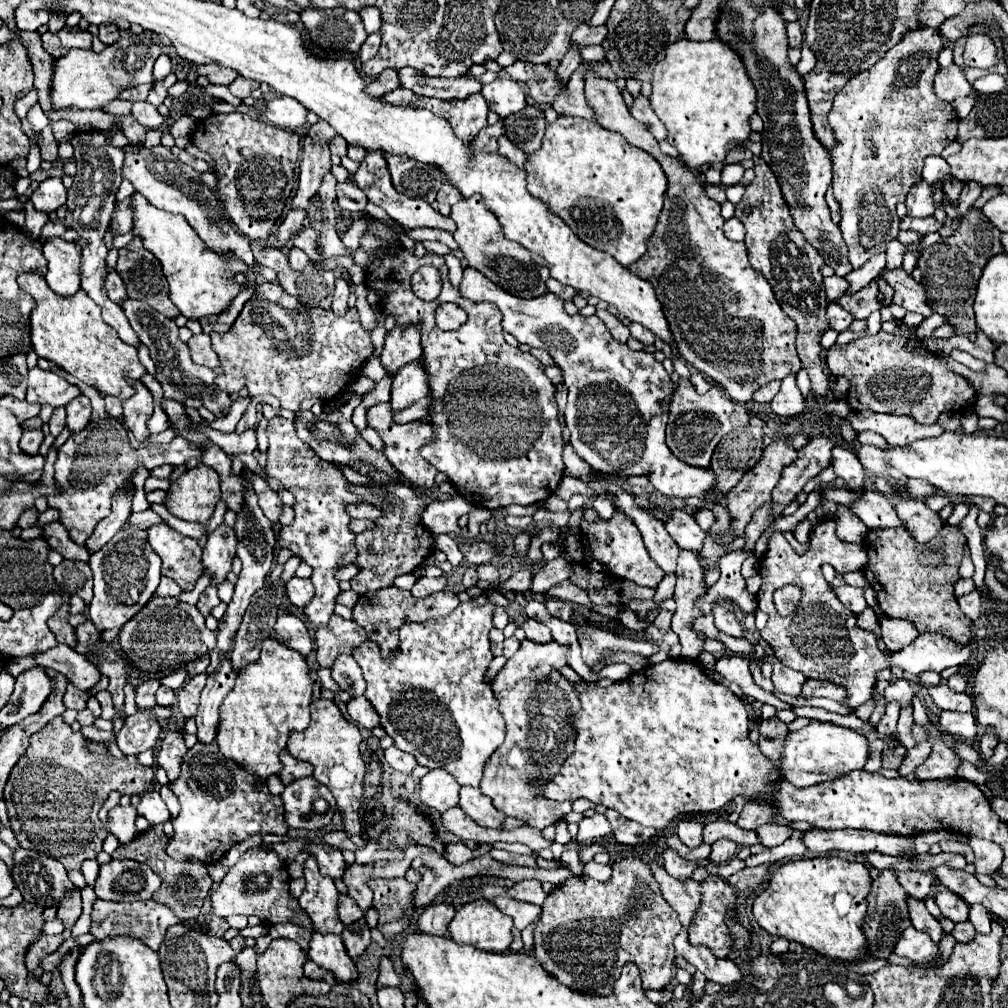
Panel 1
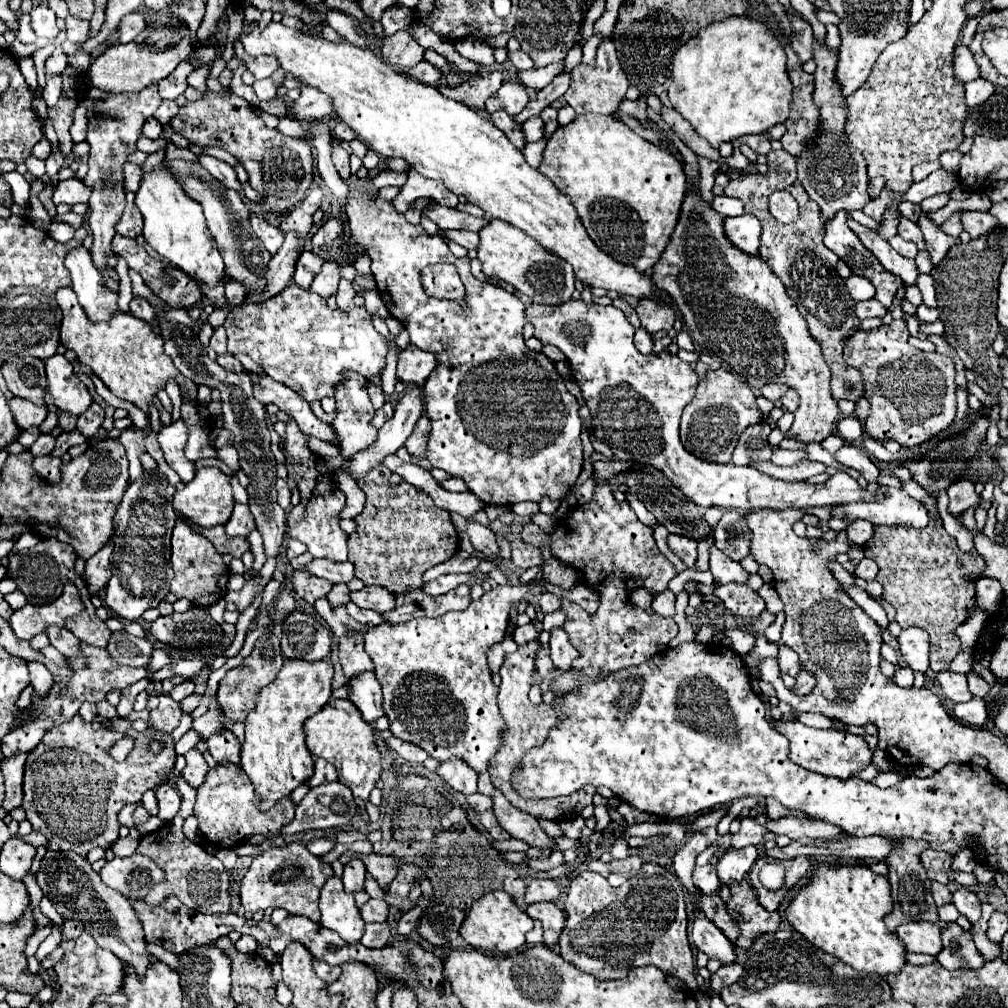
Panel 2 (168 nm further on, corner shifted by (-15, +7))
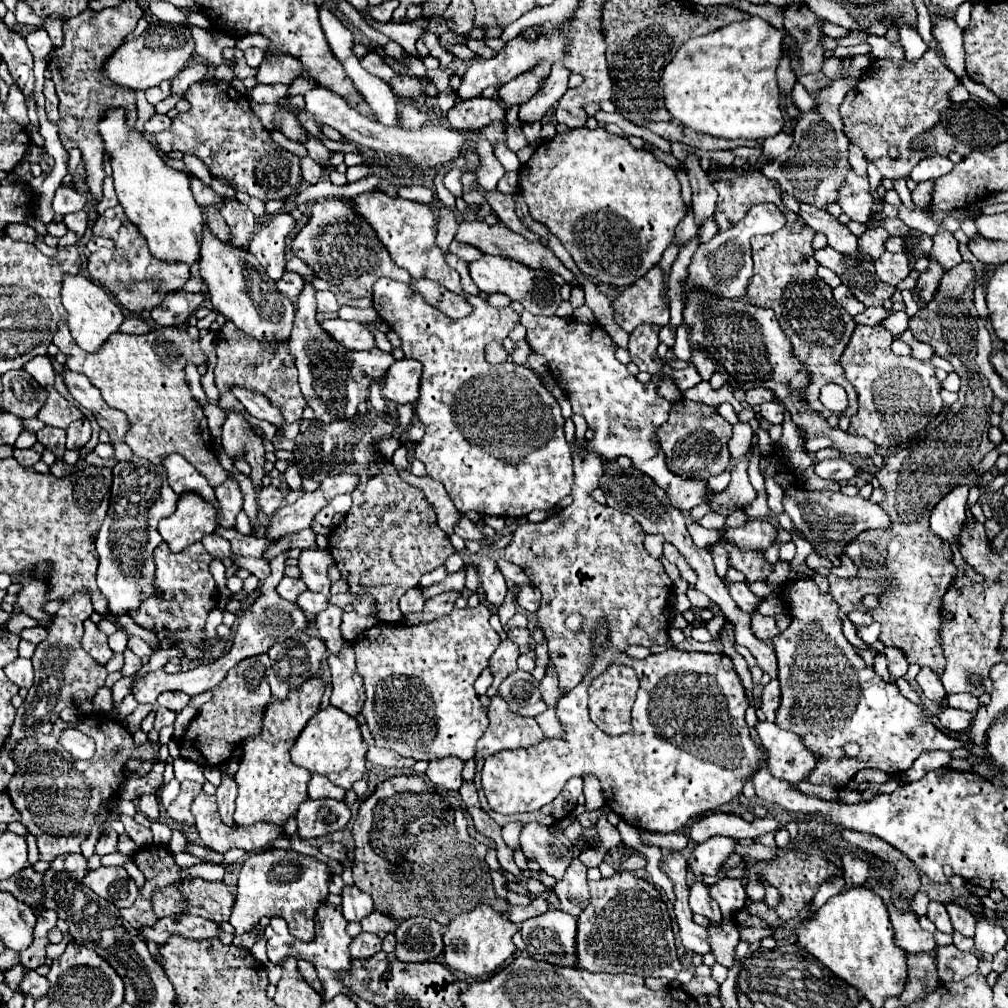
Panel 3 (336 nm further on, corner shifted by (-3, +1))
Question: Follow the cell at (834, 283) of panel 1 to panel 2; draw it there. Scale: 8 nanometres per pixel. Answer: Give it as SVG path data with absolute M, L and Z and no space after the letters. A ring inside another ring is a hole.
M851 275L849 279L845 279L845 287L847 287L849 295L851 295L855 301L863 301L863 299L875 297L875 287L873 287L865 277Z

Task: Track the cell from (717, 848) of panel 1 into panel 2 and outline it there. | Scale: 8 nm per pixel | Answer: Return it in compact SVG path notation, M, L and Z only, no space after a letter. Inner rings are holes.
M743 847L743 849L727 849L725 855L719 859L719 863L715 865L717 867L717 873L719 873L719 879L729 885L731 881L741 881L745 879L747 871L751 869L751 865L755 863L757 859L757 849L755 847Z

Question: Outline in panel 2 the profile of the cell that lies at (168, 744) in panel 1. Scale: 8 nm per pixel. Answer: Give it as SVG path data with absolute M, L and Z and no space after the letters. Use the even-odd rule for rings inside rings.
M197 749L187 751L187 753L185 753L185 761L187 761L187 765L185 765L185 769L181 771L181 775L183 775L183 779L185 779L191 787L197 789L197 787L203 783L205 775L207 775L207 771L209 771L209 765L205 763L201 751L197 751Z

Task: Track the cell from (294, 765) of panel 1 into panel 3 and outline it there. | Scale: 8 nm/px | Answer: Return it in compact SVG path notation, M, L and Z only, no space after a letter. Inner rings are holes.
M313 773L309 781L309 797L311 799L335 799L335 801L345 801L345 791L343 787L335 787L327 777Z

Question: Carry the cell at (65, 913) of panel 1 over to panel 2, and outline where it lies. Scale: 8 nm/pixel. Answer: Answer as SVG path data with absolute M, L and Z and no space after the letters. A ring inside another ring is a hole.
M65 919L65 925L63 925L63 939L77 939L83 931L85 931L83 923L79 923L79 921L75 921L75 919Z

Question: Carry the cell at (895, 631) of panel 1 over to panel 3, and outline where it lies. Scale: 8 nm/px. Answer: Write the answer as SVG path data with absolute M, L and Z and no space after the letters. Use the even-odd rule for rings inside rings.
M887 647L885 649L885 655L887 655L887 661L889 661L889 673L891 673L891 679L897 681L899 677L903 677L907 673L907 659L903 655L903 651L899 649L893 649L893 647Z

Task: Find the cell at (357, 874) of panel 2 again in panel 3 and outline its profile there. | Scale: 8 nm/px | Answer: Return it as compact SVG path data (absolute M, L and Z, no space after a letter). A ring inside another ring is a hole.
M345 887L343 893L343 917L347 921L361 921L373 911L373 899L371 895L359 891L357 887Z

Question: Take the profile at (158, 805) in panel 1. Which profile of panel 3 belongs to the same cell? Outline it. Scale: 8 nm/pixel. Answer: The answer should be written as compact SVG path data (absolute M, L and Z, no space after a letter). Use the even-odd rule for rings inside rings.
M141 795L137 801L137 809L147 815L151 821L155 821L159 817L159 801L157 795Z

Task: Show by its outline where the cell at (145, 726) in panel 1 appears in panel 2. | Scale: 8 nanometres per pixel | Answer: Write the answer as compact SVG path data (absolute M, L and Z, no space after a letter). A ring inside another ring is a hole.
M159 695L159 707L149 711L147 727L161 733L173 733L179 727L183 711L177 701L173 701L169 695Z

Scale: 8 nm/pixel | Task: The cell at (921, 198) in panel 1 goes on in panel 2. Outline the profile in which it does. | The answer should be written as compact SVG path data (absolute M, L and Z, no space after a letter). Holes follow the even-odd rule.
M925 211L921 213L917 225L919 225L919 229L925 235L925 245L927 245L927 251L929 251L929 255L931 255L931 259L933 259L935 265L941 261L941 257L945 257L945 253L947 253L949 247L953 247L953 245L959 243L959 237L947 235L941 229L941 225L937 225L935 221L929 219L929 215Z

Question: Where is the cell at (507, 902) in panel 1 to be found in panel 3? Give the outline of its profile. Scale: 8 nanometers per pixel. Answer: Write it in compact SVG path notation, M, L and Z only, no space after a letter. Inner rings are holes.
M559 909L521 923L521 935L527 945L527 953L537 961L563 967L577 967L575 931L577 919Z

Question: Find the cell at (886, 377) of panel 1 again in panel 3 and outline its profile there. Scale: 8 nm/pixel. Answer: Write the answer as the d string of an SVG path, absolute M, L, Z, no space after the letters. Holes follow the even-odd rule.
M857 325L843 351L841 365L857 391L859 411L851 417L849 433L863 435L879 447L907 447L943 409L939 381L931 361L897 357L891 351L891 333L885 327Z

